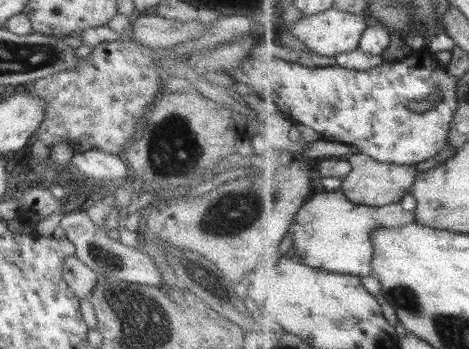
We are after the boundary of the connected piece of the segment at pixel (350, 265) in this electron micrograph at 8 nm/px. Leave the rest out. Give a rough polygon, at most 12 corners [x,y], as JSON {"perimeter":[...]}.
{"perimeter":[[317,193],[288,230],[309,266],[372,276],[374,207]]}

